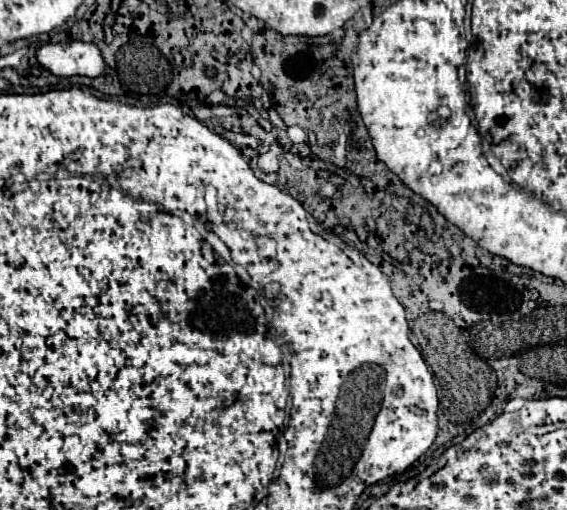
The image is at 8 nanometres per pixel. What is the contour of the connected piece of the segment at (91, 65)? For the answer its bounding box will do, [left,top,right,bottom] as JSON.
[37,42,105,78]

